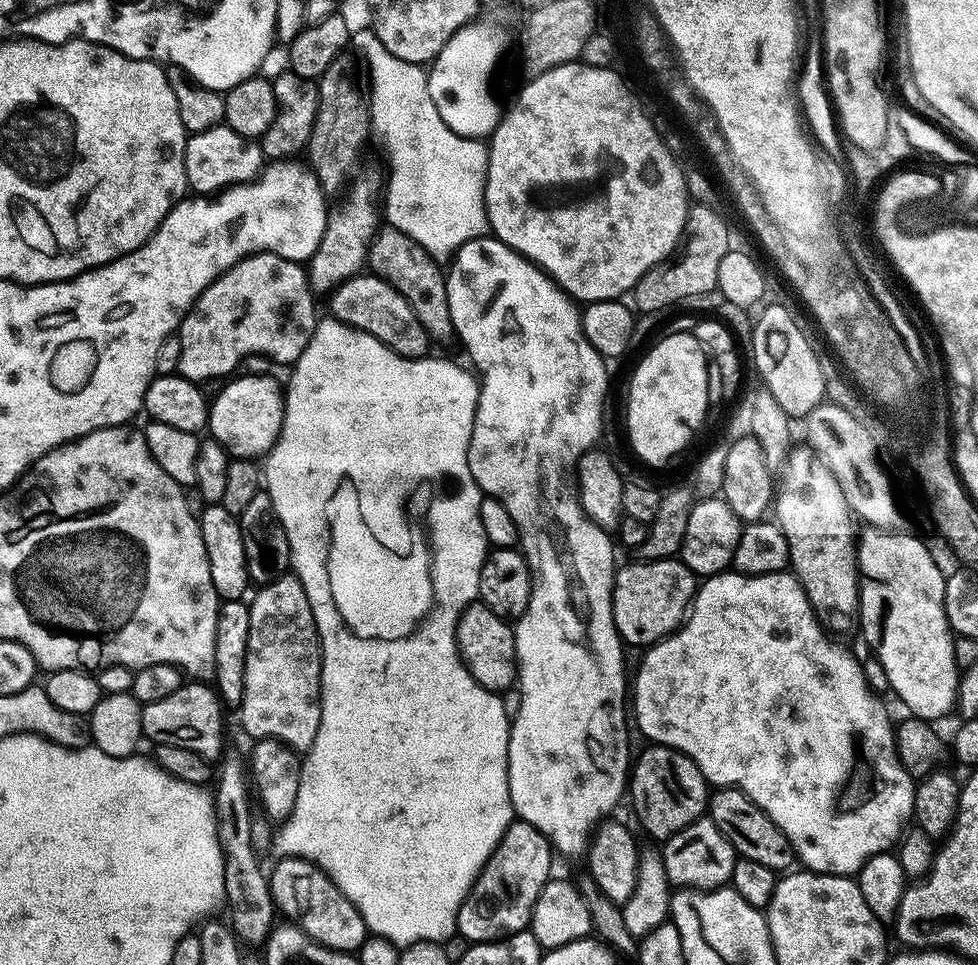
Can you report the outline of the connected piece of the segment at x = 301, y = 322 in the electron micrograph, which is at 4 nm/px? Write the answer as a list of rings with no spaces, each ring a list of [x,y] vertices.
[[[257,252],[255,256],[247,256],[213,280],[212,285],[185,314],[178,329],[182,346],[182,354],[178,358],[179,375],[197,382],[216,380],[219,376],[228,378],[243,365],[248,356],[263,356],[285,366],[295,364],[316,332],[318,315],[312,299],[314,293],[308,284],[308,273],[303,263],[287,260],[273,252]]]

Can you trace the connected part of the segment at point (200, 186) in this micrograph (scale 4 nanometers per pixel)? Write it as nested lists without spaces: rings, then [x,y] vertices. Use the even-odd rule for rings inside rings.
[[[222,123],[210,130],[191,133],[184,147],[184,161],[189,189],[196,194],[215,194],[234,184],[246,184],[249,180],[256,179],[265,167],[266,157],[255,139],[243,137],[242,134],[235,133],[227,124]]]

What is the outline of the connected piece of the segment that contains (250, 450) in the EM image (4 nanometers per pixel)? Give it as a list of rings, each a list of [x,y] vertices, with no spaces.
[[[240,374],[225,384],[228,385],[217,394],[216,400],[214,396],[208,410],[207,431],[211,439],[218,441],[228,451],[229,457],[238,460],[267,456],[284,421],[286,392],[281,381],[279,384],[272,374]]]

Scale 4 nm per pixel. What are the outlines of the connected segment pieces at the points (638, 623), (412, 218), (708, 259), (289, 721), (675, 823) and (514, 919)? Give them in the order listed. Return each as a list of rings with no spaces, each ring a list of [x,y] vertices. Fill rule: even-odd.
[[[679,558],[670,560],[645,560],[617,567],[616,581],[612,587],[612,609],[614,610],[614,626],[618,630],[621,641],[625,645],[644,644],[651,646],[672,635],[684,623],[691,607],[692,597],[696,595],[698,577],[685,566]]]
[[[370,28],[365,30],[356,29],[351,35],[351,43],[353,47],[362,50],[370,70],[372,78],[372,96],[370,92],[370,124],[371,127],[380,134],[384,139],[384,146],[388,150],[388,184],[386,180],[386,191],[382,196],[382,212],[388,215],[387,223],[393,228],[402,230],[402,234],[406,234],[410,238],[414,238],[414,242],[418,242],[418,246],[422,246],[429,252],[431,256],[436,257],[437,261],[444,262],[449,259],[459,248],[463,248],[469,242],[476,242],[481,239],[483,232],[489,231],[488,227],[488,211],[486,210],[486,202],[484,201],[484,191],[486,190],[486,178],[488,177],[488,144],[483,139],[473,138],[471,136],[459,136],[454,134],[454,130],[450,130],[446,126],[446,122],[442,122],[442,114],[438,114],[438,106],[434,106],[434,98],[430,98],[430,90],[428,89],[428,73],[419,64],[405,62],[390,53],[378,38],[376,32]]]
[[[693,203],[688,209],[684,236],[686,239],[677,247],[668,259],[654,265],[630,293],[635,311],[660,312],[663,308],[672,308],[683,300],[692,300],[695,296],[704,296],[716,292],[718,282],[718,265],[730,250],[728,244],[728,226],[707,203]],[[668,266],[668,268],[666,268]],[[636,303],[636,304],[635,304]],[[640,311],[640,312],[639,312]]]
[[[295,574],[279,576],[274,582],[257,587],[255,591],[256,597],[250,600],[248,604],[250,610],[250,638],[246,638],[246,682],[244,683],[242,702],[238,709],[240,724],[244,727],[245,734],[252,736],[253,741],[280,740],[296,749],[297,753],[303,754],[314,742],[314,734],[318,734],[318,722],[320,721],[320,671],[324,663],[320,653],[320,635],[314,622],[314,610],[310,610],[310,598],[306,598],[306,590]]]
[[[652,744],[631,765],[630,796],[631,792],[632,808],[641,826],[656,842],[663,842],[707,813],[710,785],[686,754],[665,744]]]
[[[513,819],[458,910],[457,933],[469,942],[487,942],[525,931],[531,925],[538,894],[542,894],[553,875],[552,856],[552,845],[538,829],[530,826],[530,822]]]

